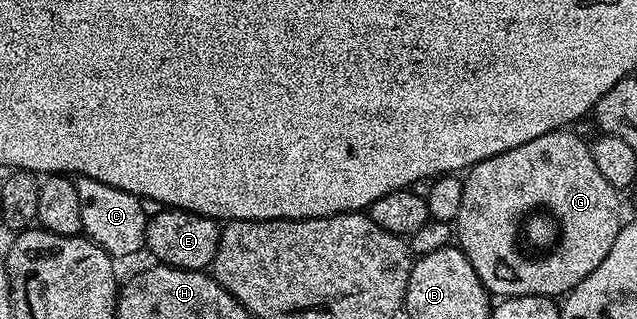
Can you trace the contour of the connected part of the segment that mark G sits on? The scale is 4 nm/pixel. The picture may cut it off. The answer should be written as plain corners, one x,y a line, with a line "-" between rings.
569,128
553,129
550,133
540,135
536,139
528,139
528,143
520,143
516,147
512,147
508,151
504,151
500,155
492,155
488,159
484,159
480,163
476,163
465,174
462,182
462,190
464,191
464,199
460,199
460,215
456,222
456,241
460,246
463,255
468,259
468,263
472,263
472,267
476,271
476,275
480,275
480,283
486,288
487,293
493,295
498,299
505,299
507,297
527,297
528,295
536,295
537,297
553,297
555,299
561,298
563,295
570,292
579,285
585,277
592,275
592,271
596,271
596,267
600,267
600,263
604,263
604,259
608,255
608,251
612,251
612,243
616,243
616,235
620,228
620,220
618,221
618,197
620,197
619,190
612,187
612,183
608,183
608,179
604,179
604,175
600,175
600,170
596,168
596,162
592,159
592,151
589,144
585,140
577,137

